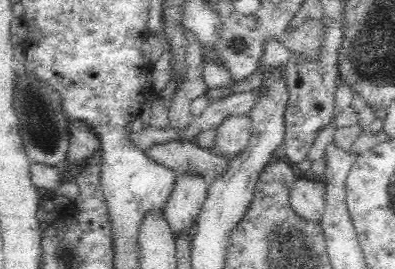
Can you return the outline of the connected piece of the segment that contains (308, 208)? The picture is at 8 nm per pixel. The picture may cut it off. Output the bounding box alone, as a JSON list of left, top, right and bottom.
[290,172,326,222]

